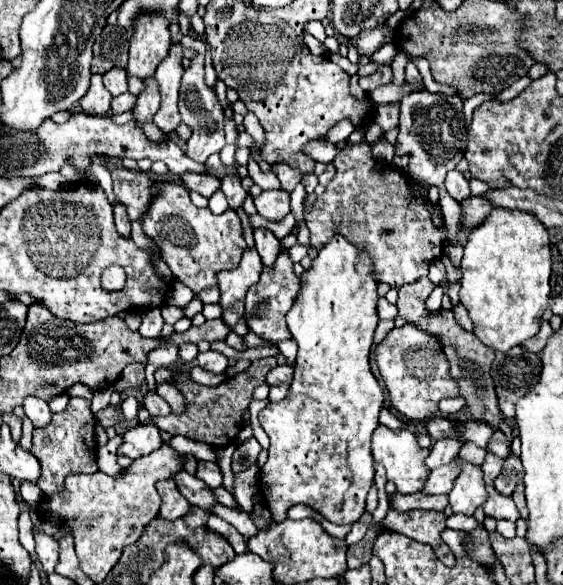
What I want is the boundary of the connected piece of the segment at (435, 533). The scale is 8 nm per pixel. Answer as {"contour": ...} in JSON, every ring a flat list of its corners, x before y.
{"contour":[[388,511,388,515,382,519,384,529,402,533,410,539,416,539,420,543,428,543,434,547,438,559,452,567,456,565,456,559,452,551,442,543,440,533,446,529,446,515,442,511,408,511,408,513,396,513]]}

